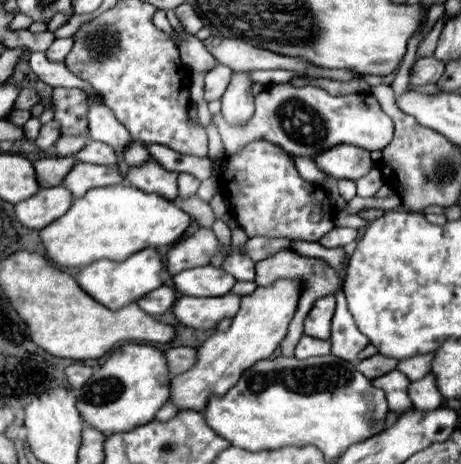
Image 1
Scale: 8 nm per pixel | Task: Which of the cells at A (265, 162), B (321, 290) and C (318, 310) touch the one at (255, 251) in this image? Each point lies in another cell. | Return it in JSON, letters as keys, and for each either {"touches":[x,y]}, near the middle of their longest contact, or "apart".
{"A":{"touches":[271,237]},"B":{"touches":[272,254]},"C":"apart"}

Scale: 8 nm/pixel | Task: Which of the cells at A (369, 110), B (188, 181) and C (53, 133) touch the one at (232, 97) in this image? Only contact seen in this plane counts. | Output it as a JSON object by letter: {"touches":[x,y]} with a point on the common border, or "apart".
{"A":{"touches":[242,124]},"B":"apart","C":"apart"}

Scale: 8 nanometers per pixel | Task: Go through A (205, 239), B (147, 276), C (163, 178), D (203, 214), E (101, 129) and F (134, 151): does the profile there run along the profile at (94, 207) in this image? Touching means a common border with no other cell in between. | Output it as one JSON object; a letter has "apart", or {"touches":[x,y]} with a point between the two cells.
{"A":{"touches":[178,240]},"B":{"touches":[117,260]},"C":{"touches":[149,192]},"D":{"touches":[183,210]},"E":"apart","F":"apart"}

